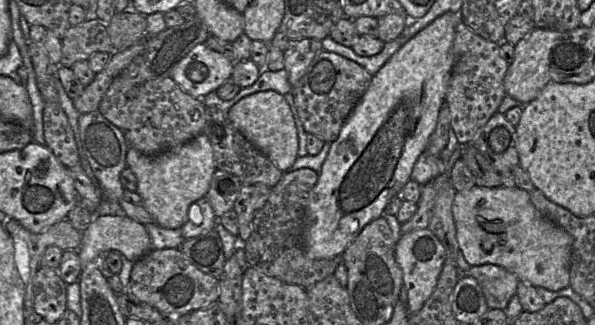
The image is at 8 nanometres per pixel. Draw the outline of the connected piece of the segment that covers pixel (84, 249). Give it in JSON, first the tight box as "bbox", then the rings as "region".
{"bbox":[76,215,153,271],"region":[[[105,215],[95,217],[87,229],[82,232],[81,244],[76,251],[81,263],[81,271],[87,264],[96,264],[110,250],[119,251],[132,262],[138,261],[149,251],[153,250],[152,242],[144,224],[124,216]]]}

